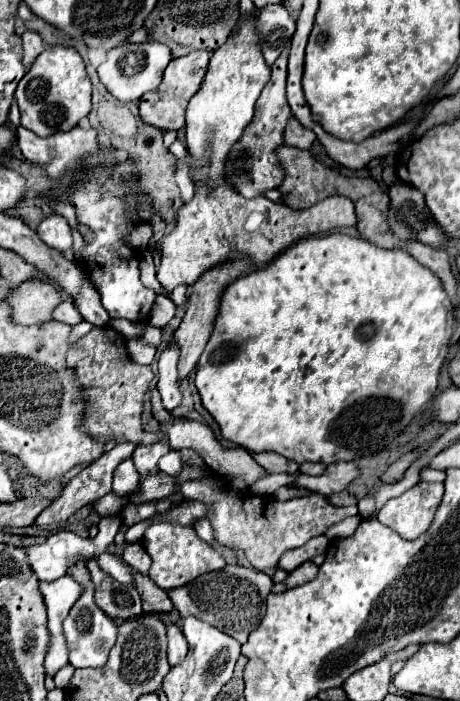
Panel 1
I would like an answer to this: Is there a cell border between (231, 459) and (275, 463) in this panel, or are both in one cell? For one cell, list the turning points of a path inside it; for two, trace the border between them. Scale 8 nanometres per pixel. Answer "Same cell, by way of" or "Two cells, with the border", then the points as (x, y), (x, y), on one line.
Two cells, with the border (252, 455), (253, 460), (255, 460), (255, 462), (259, 464), (261, 468), (264, 468), (264, 471), (268, 473)

